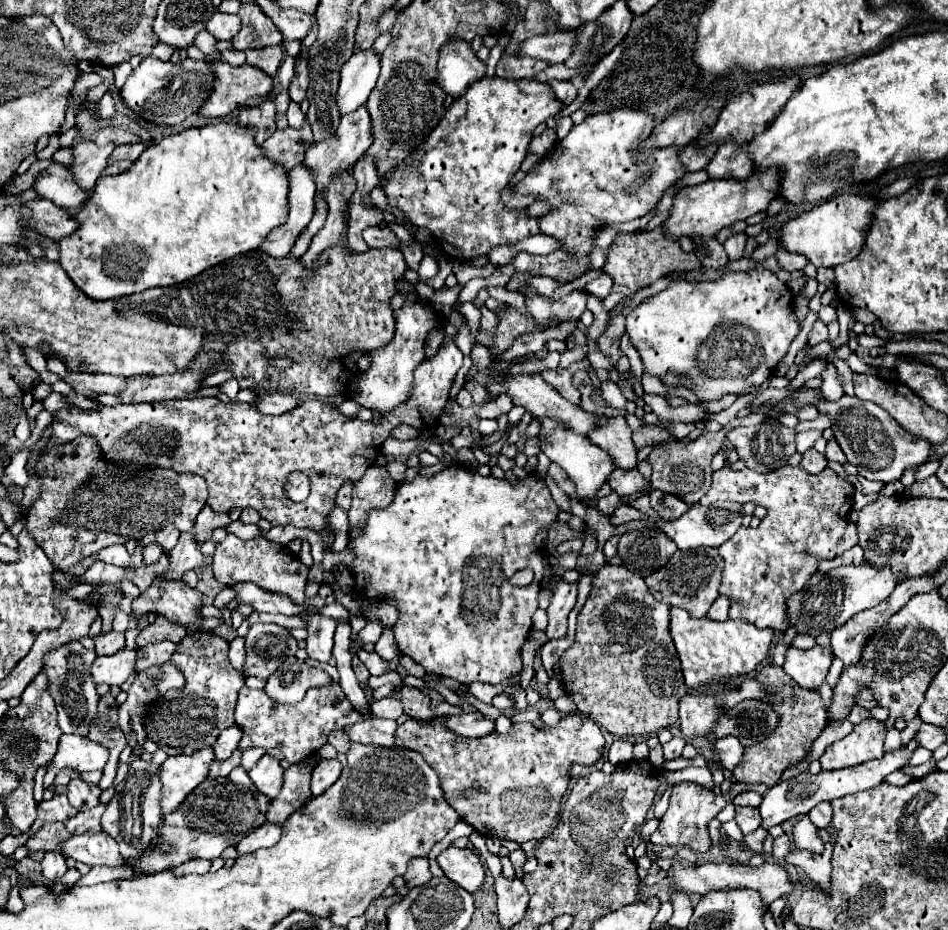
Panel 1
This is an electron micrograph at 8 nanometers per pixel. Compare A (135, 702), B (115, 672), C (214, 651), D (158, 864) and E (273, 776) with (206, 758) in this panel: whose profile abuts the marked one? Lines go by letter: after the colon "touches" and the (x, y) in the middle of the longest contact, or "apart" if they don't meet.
A: apart
B: apart
C: touches (192, 751)
D: touches (185, 797)
E: apart

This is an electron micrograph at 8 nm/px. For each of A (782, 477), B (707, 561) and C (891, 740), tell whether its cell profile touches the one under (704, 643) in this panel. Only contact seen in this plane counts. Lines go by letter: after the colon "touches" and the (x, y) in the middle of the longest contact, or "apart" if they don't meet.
A: touches (752, 623)
B: touches (687, 612)
C: apart

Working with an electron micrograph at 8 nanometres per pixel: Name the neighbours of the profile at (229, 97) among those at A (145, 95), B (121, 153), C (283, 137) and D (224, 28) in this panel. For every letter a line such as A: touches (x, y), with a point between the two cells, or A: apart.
A: touches (210, 87)
B: apart
C: apart
D: apart

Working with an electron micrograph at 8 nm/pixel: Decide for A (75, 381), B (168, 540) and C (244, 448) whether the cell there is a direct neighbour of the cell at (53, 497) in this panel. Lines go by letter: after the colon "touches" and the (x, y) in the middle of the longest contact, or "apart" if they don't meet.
A: apart
B: touches (171, 525)
C: touches (95, 443)

